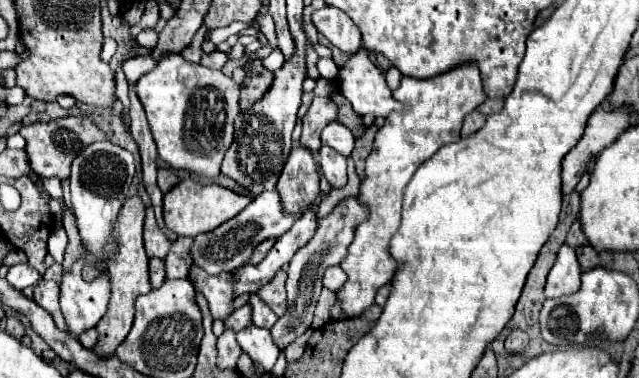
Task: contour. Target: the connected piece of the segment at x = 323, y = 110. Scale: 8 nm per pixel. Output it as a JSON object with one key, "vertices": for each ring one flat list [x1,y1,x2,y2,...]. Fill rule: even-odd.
{"vertices":[[314,97,308,113,302,117,302,137,300,145,310,149,312,153,318,153,320,149,320,133,322,129,336,119,338,107,332,99,326,97]]}

